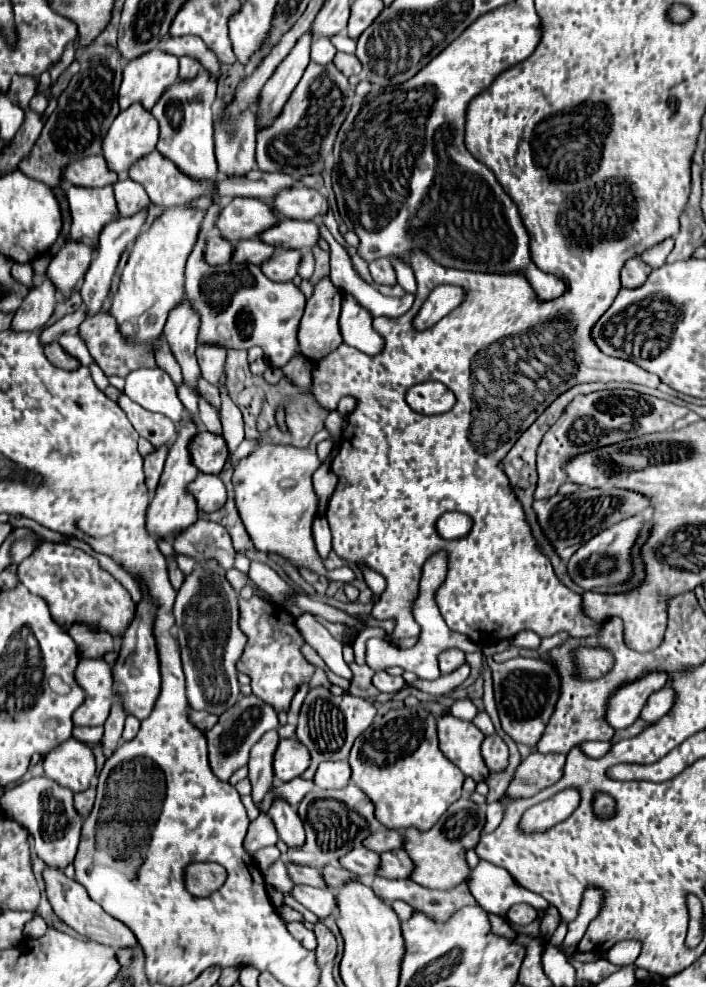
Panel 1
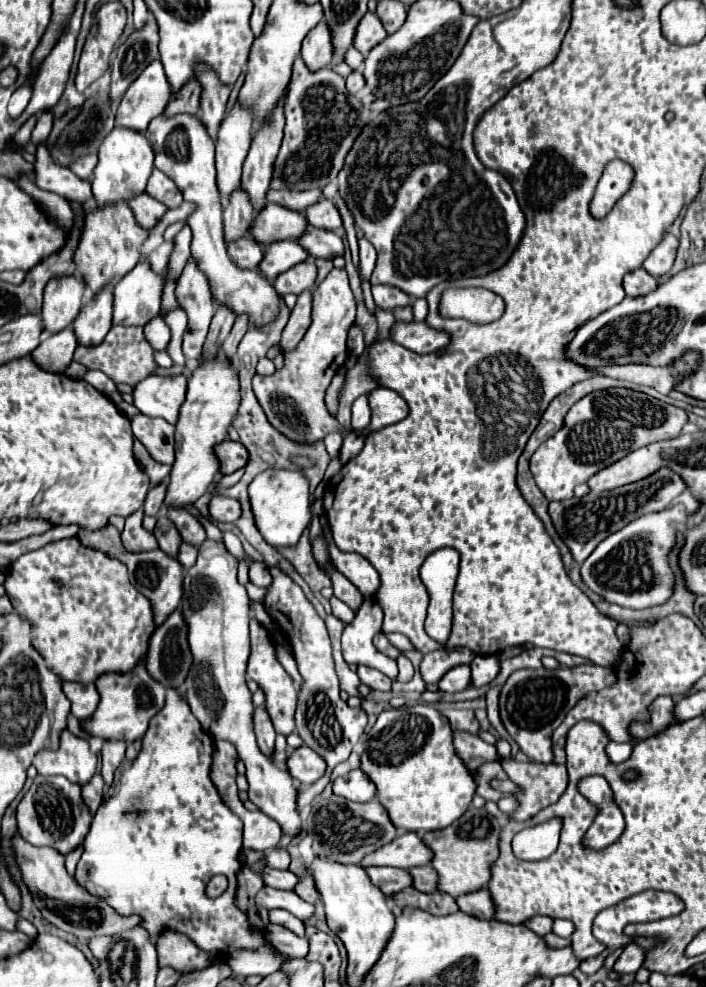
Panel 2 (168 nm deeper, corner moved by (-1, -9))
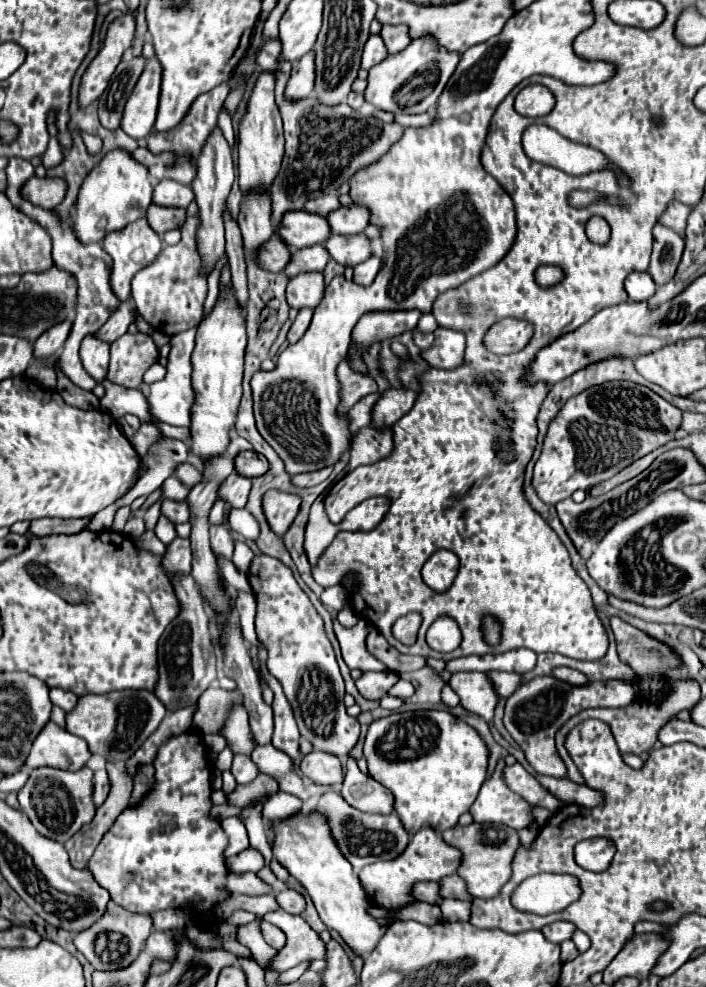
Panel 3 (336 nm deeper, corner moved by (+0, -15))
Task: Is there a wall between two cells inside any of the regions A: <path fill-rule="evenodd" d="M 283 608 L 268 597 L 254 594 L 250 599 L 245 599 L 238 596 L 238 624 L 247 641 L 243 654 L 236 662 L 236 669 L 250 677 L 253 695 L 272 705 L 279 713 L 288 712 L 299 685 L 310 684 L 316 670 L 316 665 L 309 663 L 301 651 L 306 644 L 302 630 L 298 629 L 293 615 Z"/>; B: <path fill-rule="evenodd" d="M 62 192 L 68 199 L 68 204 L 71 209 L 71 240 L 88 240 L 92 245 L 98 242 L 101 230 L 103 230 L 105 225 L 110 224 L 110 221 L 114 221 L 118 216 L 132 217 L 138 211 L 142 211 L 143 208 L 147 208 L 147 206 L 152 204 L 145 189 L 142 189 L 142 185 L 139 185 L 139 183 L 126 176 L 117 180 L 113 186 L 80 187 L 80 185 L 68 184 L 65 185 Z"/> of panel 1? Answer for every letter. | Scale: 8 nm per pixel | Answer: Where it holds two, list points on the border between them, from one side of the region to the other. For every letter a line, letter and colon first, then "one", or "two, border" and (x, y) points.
A: one
B: two, border (112, 186), (115, 201), (118, 215)

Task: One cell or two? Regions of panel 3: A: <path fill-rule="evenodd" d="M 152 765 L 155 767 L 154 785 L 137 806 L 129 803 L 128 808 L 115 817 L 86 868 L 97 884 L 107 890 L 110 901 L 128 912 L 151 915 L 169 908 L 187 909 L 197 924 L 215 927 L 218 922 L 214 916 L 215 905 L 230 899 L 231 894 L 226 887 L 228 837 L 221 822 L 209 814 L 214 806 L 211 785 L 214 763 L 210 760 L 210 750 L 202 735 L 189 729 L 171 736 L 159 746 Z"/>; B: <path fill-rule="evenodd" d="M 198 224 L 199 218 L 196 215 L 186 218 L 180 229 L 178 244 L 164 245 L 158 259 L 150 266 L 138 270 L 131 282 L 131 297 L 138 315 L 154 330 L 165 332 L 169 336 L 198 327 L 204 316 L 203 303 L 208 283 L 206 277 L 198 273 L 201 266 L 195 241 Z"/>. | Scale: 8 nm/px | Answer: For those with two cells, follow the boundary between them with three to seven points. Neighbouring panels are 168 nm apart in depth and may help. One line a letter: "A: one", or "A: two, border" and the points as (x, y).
A: one
B: one

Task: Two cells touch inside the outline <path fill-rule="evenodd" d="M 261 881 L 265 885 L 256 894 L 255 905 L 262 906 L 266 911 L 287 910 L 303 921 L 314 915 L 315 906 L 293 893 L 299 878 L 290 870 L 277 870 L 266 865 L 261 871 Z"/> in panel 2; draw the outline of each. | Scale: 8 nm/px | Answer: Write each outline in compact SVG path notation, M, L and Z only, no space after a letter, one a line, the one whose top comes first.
M268 865L261 871L261 881L271 888L278 888L279 890L293 891L293 887L298 883L298 876L294 875L290 870L277 870L269 868Z
M264 885L255 896L255 905L262 906L266 911L281 909L294 914L300 920L308 920L314 915L315 906L309 904L290 890L279 890Z

